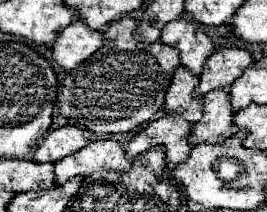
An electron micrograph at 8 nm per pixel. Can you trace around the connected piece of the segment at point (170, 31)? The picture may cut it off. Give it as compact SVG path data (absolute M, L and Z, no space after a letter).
M178 18L164 26L160 42L180 48L180 64L186 66L194 76L202 74L206 58L214 52L212 40L196 28L190 18Z

